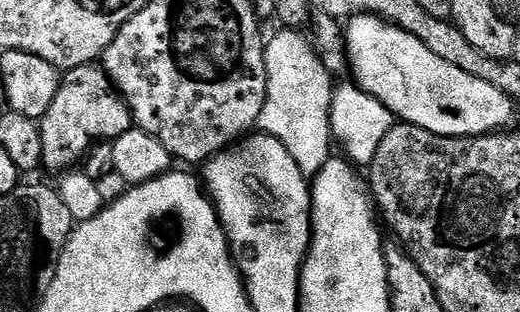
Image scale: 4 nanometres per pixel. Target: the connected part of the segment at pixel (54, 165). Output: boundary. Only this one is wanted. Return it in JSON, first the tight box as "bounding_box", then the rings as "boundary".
{"bounding_box":[39,63,133,175],"boundary":[[[92,63],[66,70],[59,82],[57,95],[53,95],[49,111],[45,111],[39,121],[42,168],[52,169],[56,175],[74,170],[91,152],[92,145],[114,142],[115,138],[125,135],[131,128],[133,122],[129,107],[102,67]]]}

